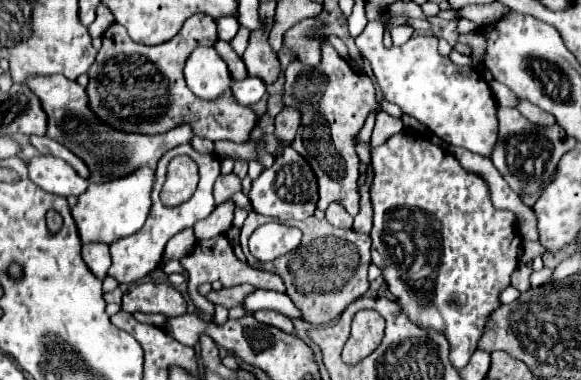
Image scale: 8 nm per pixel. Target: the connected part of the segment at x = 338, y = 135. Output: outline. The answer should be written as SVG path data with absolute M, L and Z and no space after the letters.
M323 44L323 60L317 68L303 66L295 60L289 64L285 78L287 82L285 82L283 102L285 106L299 108L303 114L301 128L291 146L301 156L305 156L305 160L311 164L313 172L317 174L317 182L319 182L317 208L325 212L331 202L339 202L351 216L357 216L359 156L355 152L355 144L367 114L379 108L373 80L363 72L355 72L347 64L347 60L337 54L337 50L331 44Z

